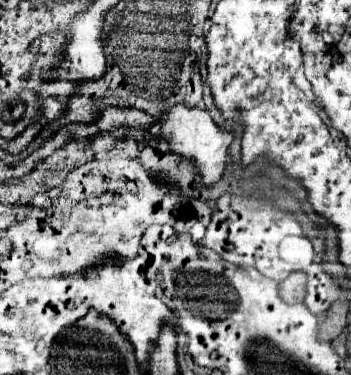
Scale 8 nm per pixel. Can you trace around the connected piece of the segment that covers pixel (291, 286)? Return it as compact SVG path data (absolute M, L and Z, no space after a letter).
M291 273L285 281L279 283L279 297L285 303L301 303L305 297L305 283L307 277L303 273Z

